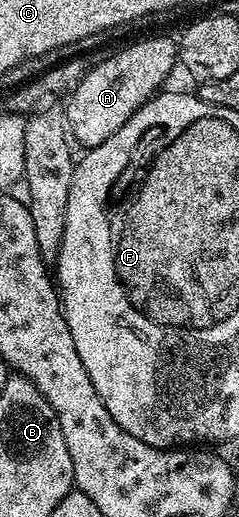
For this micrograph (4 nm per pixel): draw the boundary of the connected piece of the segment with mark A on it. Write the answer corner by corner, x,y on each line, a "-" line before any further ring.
155,33
147,37
151,39
136,38
120,46
123,47
120,51
113,52
96,67
95,64
88,66
83,72
81,81
65,99
65,118
76,144
79,142
83,149
101,145
113,137
113,133
117,133
117,129
121,129
129,117
133,117
142,103
146,103
164,86
162,83
170,77
171,70
177,67
179,48
174,38
170,39
163,34
167,33

